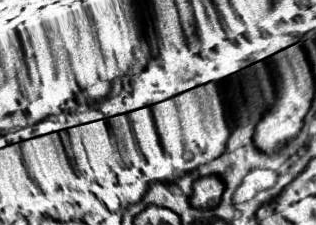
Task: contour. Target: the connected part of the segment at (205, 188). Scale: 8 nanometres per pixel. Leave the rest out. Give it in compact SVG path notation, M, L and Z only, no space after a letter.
M201 177L193 183L193 193L189 199L191 207L197 209L205 209L209 205L217 205L221 201L221 193L223 193L223 185L217 177Z

